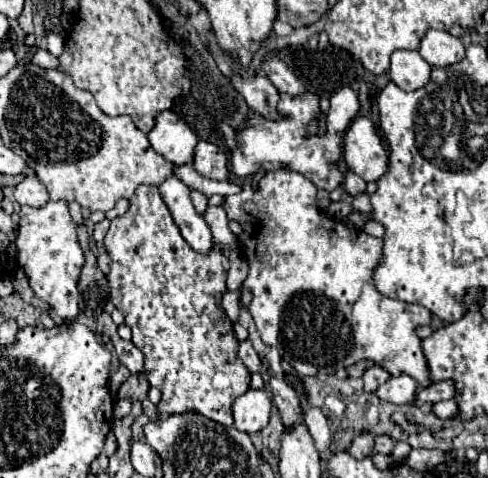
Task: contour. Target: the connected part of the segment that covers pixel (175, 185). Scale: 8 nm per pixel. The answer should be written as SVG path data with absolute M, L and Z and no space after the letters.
M169 177L159 185L159 193L167 203L177 227L181 229L183 239L199 253L211 249L211 231L203 215L195 211L191 201L191 189L177 177Z

